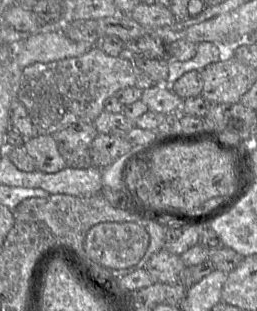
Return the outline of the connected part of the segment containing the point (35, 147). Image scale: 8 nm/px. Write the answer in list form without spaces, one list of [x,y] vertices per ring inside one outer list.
[[[37,134],[23,144],[36,170],[55,173],[66,167],[52,134]]]

